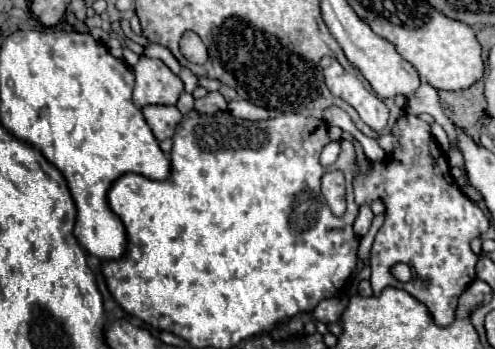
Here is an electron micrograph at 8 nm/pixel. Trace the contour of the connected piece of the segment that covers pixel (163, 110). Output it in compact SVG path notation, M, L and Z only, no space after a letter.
M147 105L143 107L143 115L157 141L173 137L175 127L183 117L175 105Z

